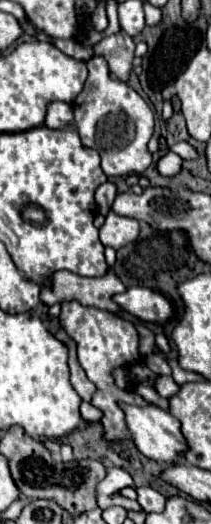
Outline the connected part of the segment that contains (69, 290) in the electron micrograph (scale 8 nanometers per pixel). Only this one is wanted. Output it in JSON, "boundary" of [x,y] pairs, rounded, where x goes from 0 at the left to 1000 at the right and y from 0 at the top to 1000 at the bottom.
{"boundary":[[[498,471],[493,485],[512,502],[502,525],[389,529],[389,525],[351,525],[332,517],[265,517],[246,525],[246,540],[209,536],[190,544],[190,571],[218,582],[265,582],[265,578],[303,578],[303,574],[370,574],[389,582],[464,586],[464,590],[531,594],[531,597],[578,594],[531,574],[531,563],[578,559],[597,552],[531,515],[550,496],[550,479],[526,471]]]}

